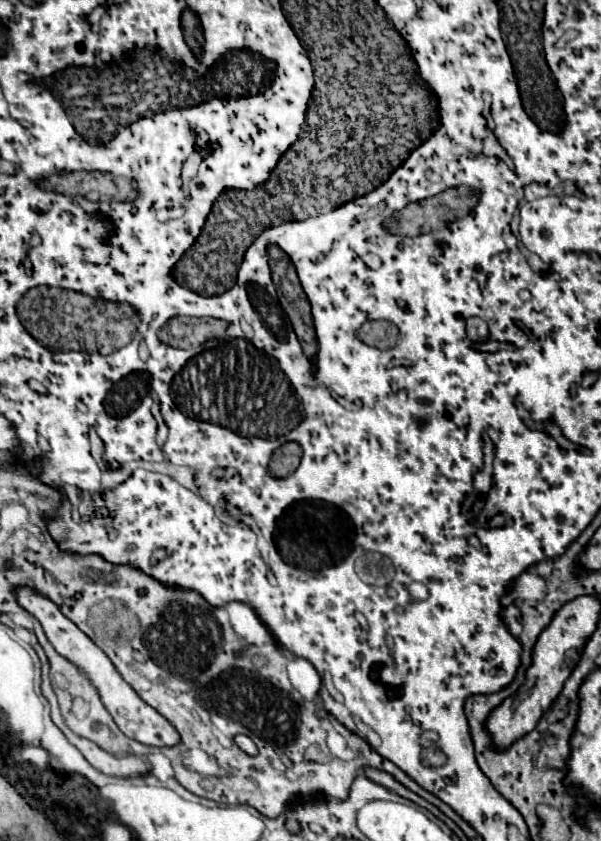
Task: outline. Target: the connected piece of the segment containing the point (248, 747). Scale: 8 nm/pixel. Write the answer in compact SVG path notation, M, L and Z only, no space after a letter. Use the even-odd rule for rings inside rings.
M237 735L237 737L235 737L235 743L237 743L237 747L239 747L241 751L245 751L247 755L257 755L257 747L255 747L255 743L253 743L247 735Z

